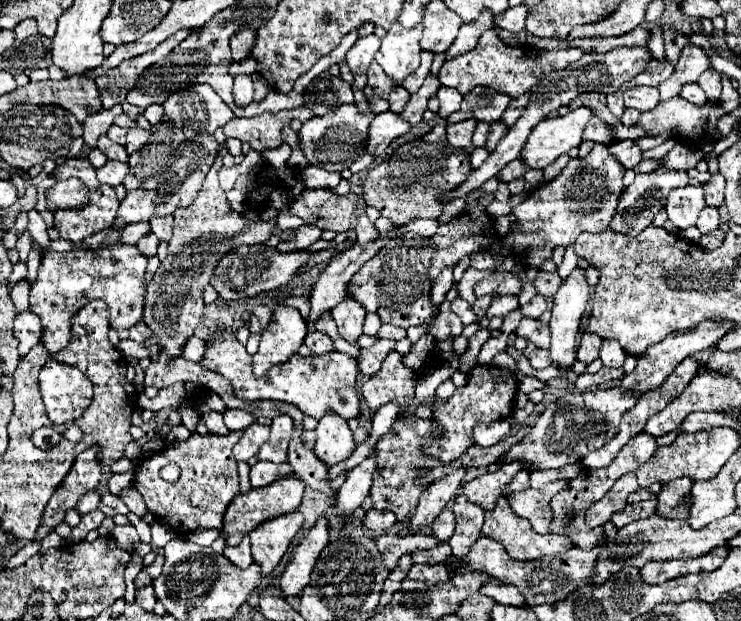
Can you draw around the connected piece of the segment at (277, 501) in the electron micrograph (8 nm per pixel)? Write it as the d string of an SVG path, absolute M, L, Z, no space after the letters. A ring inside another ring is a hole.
M285 476L283 480L275 480L275 484L269 484L267 488L257 488L257 490L251 488L249 492L235 496L235 500L231 500L231 504L227 506L225 520L223 520L223 530L225 530L227 546L239 544L243 534L251 532L261 522L265 522L265 520L269 520L273 516L297 510L299 504L301 504L303 490L305 490L305 482L299 476Z

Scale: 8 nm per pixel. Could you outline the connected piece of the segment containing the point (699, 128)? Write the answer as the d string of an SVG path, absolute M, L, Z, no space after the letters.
M675 96L667 102L661 102L649 112L643 112L641 118L637 120L637 128L645 130L647 136L659 136L669 132L675 142L693 142L697 146L707 146L723 140L723 136L717 130L719 118L725 116L723 104L721 102L705 102L705 104L691 104L689 100L683 100L681 96Z

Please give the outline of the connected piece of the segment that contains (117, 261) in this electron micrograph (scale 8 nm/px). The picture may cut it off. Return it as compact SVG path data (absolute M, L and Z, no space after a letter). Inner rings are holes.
M111 244L99 250L49 252L41 258L39 276L31 286L29 308L41 318L43 342L49 352L59 352L69 342L71 316L93 298L107 302L113 328L131 328L143 316L145 300L145 268L147 258L131 244Z

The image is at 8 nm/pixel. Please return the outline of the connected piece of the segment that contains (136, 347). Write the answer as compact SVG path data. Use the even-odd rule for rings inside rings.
M131 338L121 340L121 342L117 344L117 348L119 348L119 352L121 352L123 356L135 356L135 358L139 358L139 360L149 356L147 348L145 348L143 344L139 344L139 342L135 342L135 340L131 340Z

